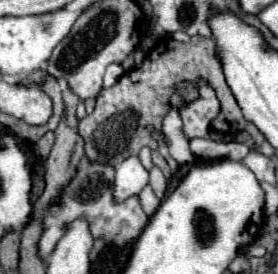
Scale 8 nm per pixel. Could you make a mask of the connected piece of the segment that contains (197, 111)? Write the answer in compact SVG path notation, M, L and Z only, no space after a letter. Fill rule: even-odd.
M200 82L200 98L192 104L186 104L180 112L184 122L184 134L188 138L204 138L210 132L210 122L220 112L216 94L206 82Z

